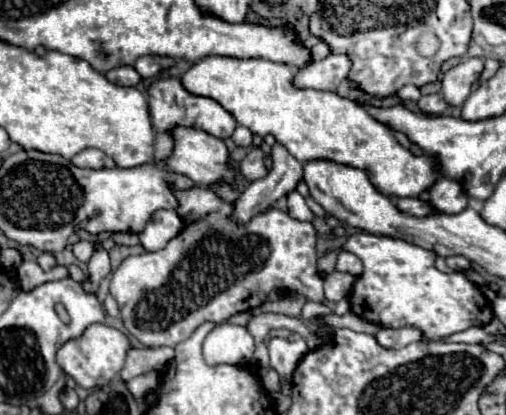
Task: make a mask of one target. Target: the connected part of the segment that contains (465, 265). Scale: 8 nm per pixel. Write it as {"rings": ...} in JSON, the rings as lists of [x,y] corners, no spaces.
{"rings":[[[447,257],[445,261],[447,261],[449,269],[453,269],[453,271],[469,271],[471,269],[471,261],[465,257]]]}

